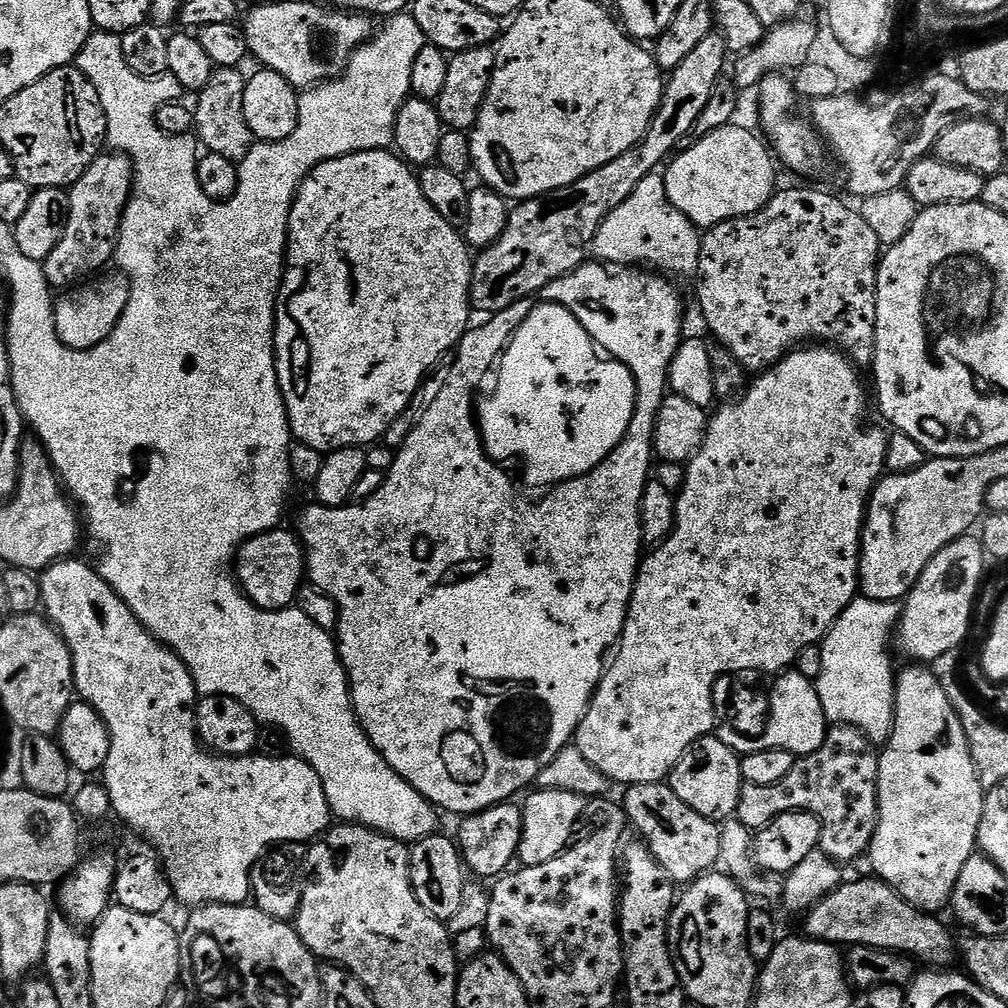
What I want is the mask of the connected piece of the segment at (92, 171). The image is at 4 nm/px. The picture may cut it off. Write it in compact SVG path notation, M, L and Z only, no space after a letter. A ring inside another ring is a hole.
M101 154L88 167L86 174L82 174L82 178L72 185L68 192L70 210L62 242L54 246L54 254L50 254L50 258L42 261L49 289L71 289L76 284L75 280L83 281L104 270L99 268L113 263L120 237L120 223L132 198L133 179L132 161L127 156Z

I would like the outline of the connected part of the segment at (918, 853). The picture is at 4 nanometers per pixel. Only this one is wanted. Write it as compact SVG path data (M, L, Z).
M908 666L912 668L899 669L896 676L896 709L894 710L894 722L892 723L892 733L888 743L883 745L880 752L880 773L878 774L878 822L876 823L876 833L872 839L871 846L868 847L867 859L872 859L872 868L877 877L889 884L907 904L914 905L921 910L936 910L949 903L952 899L952 891L958 882L958 874L962 874L962 866L977 851L976 835L978 826L982 822L982 806L984 805L984 793L986 789L980 785L980 779L974 766L974 758L970 754L970 746L966 738L966 730L942 686L942 682L936 676L935 671L928 666Z

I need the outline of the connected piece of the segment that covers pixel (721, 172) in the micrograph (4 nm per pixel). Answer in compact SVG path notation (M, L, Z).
M733 122L693 139L687 147L677 151L663 169L670 202L682 210L697 229L707 230L727 220L754 214L765 208L777 191L778 164L769 145L750 129L738 125Z

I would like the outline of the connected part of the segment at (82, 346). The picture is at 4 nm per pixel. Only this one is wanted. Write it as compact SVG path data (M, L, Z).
M113 273L87 281L84 289L65 293L65 297L55 303L55 330L60 341L68 348L84 351L100 345L121 320L129 304L129 280L123 273Z

